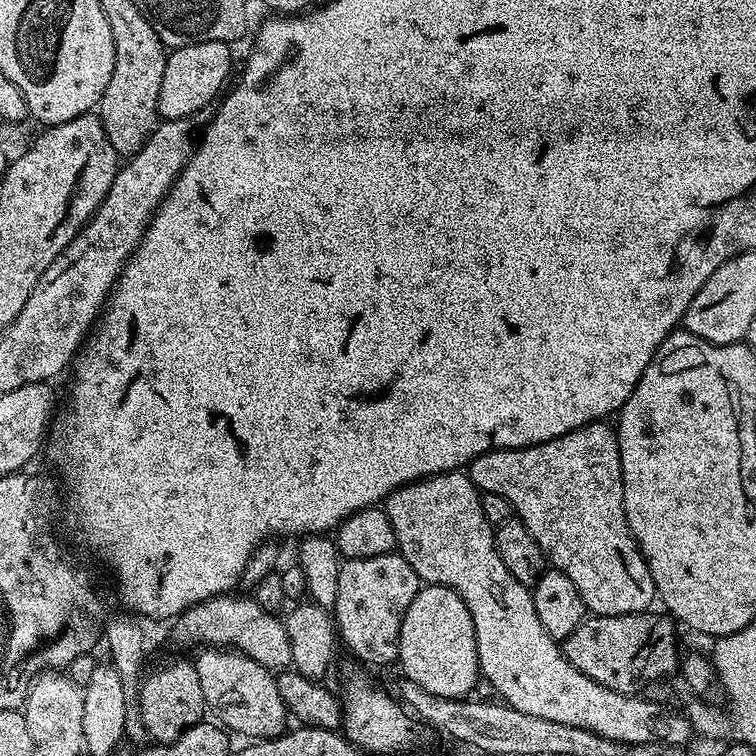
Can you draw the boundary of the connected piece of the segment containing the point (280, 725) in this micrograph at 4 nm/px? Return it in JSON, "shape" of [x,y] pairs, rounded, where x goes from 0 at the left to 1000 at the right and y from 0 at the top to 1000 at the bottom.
{"shape":[[[270,854],[263,861],[257,868],[257,877],[262,898],[267,902],[271,938],[303,970],[328,974],[323,976],[329,980],[361,979],[364,974],[374,974],[382,962],[384,943],[365,906],[361,885],[295,854]]]}

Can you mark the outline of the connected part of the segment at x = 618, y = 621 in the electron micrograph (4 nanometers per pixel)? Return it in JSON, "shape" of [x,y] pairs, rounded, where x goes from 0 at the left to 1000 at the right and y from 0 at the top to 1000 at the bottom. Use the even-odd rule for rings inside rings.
{"shape":[[[858,807],[821,815],[779,813],[745,847],[746,868],[765,886],[770,886],[770,892],[775,892],[775,897],[786,897],[786,902],[813,915],[821,915],[824,921],[847,918],[860,902],[888,896],[890,893],[888,889],[893,884],[896,888],[902,873],[902,861],[899,862],[898,854],[894,853],[896,827],[888,815],[869,810]]]}

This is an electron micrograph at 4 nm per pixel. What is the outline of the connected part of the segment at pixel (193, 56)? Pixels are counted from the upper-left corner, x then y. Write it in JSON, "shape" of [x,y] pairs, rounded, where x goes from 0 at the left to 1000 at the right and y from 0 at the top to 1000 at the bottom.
{"shape":[[[262,56],[226,65],[214,98],[214,119],[209,119],[210,157],[246,159],[258,155],[258,148],[267,147],[286,126],[290,128],[298,120],[303,110],[302,99],[307,95],[304,65],[302,58],[294,56]]]}

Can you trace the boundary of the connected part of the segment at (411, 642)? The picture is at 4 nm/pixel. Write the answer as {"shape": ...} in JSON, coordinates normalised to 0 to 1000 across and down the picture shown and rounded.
{"shape":[[[561,772],[553,786],[548,786],[548,796],[542,796],[542,807],[537,807],[537,817],[532,817],[532,833],[526,844],[526,884],[530,884],[533,898],[553,902],[558,913],[569,918],[579,918],[579,923],[601,923],[612,926],[623,922],[630,903],[636,903],[635,877],[632,876],[632,854],[627,839],[627,823],[622,817],[622,807],[616,807],[616,796],[601,782],[583,772]]]}

